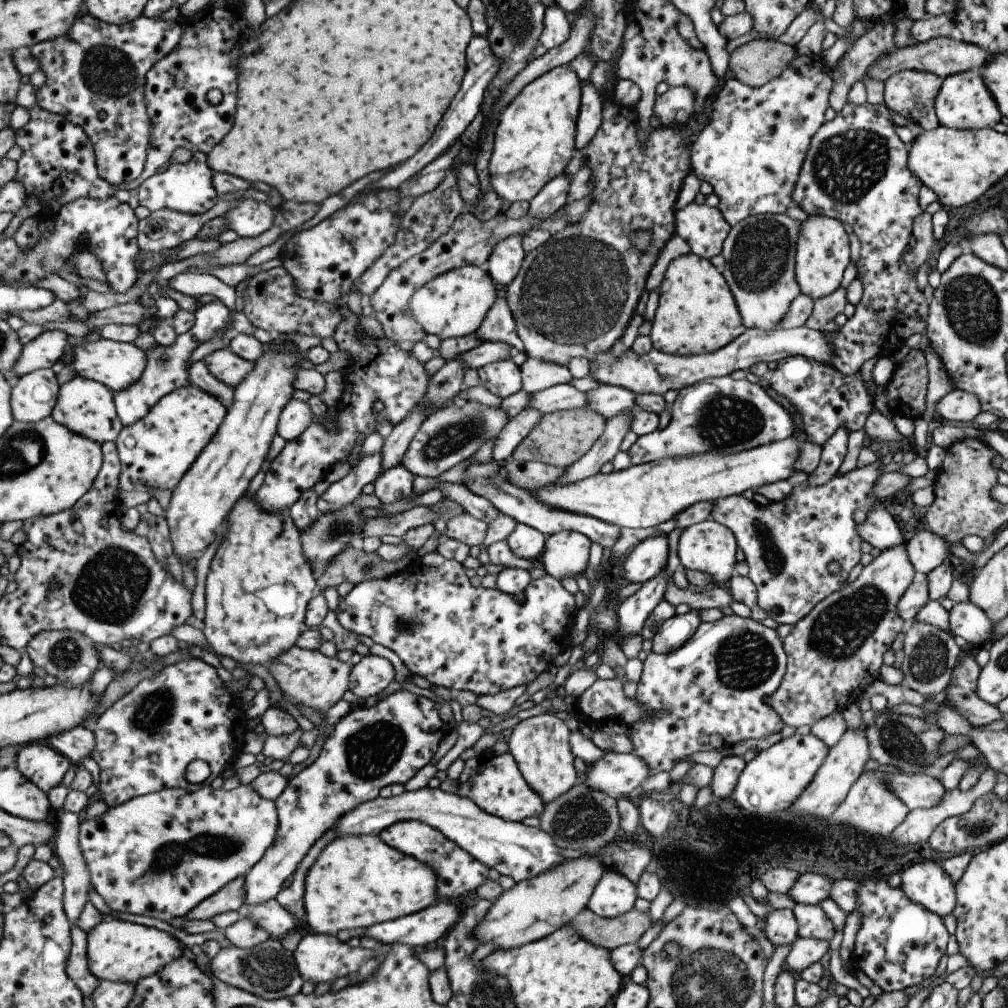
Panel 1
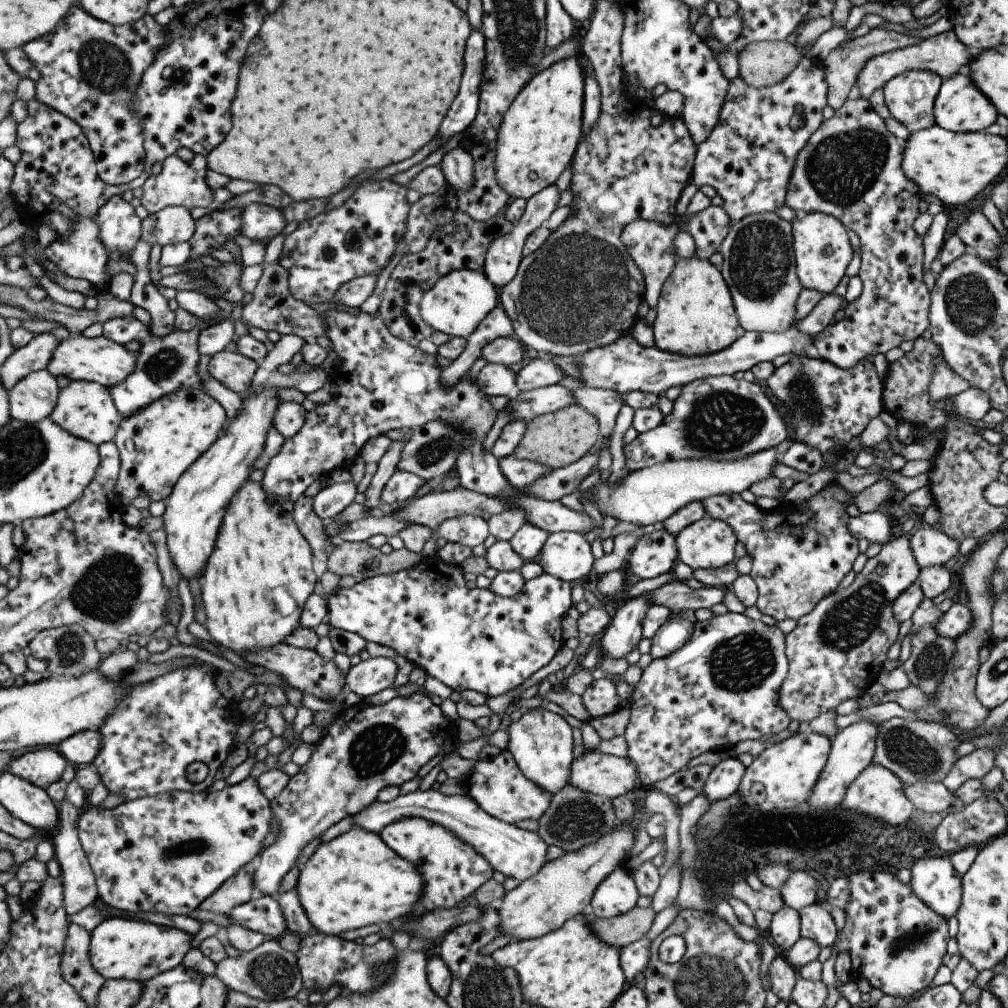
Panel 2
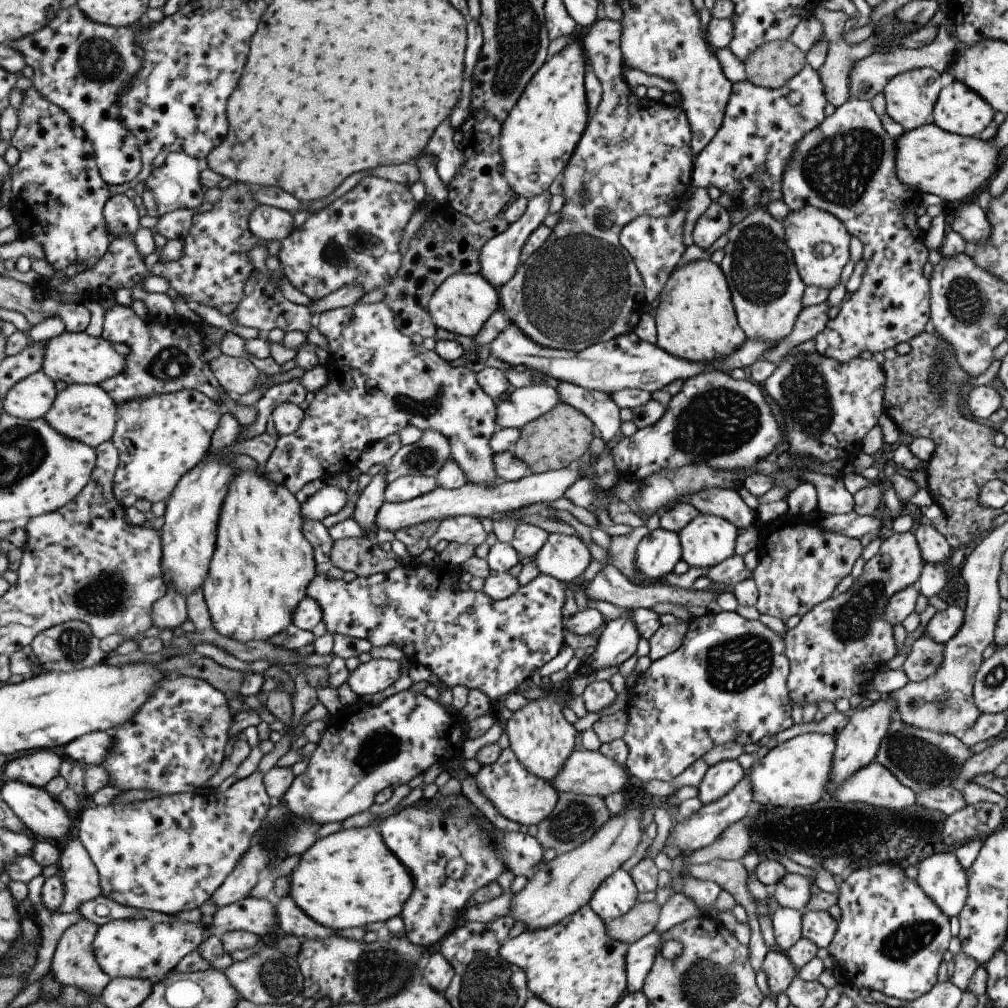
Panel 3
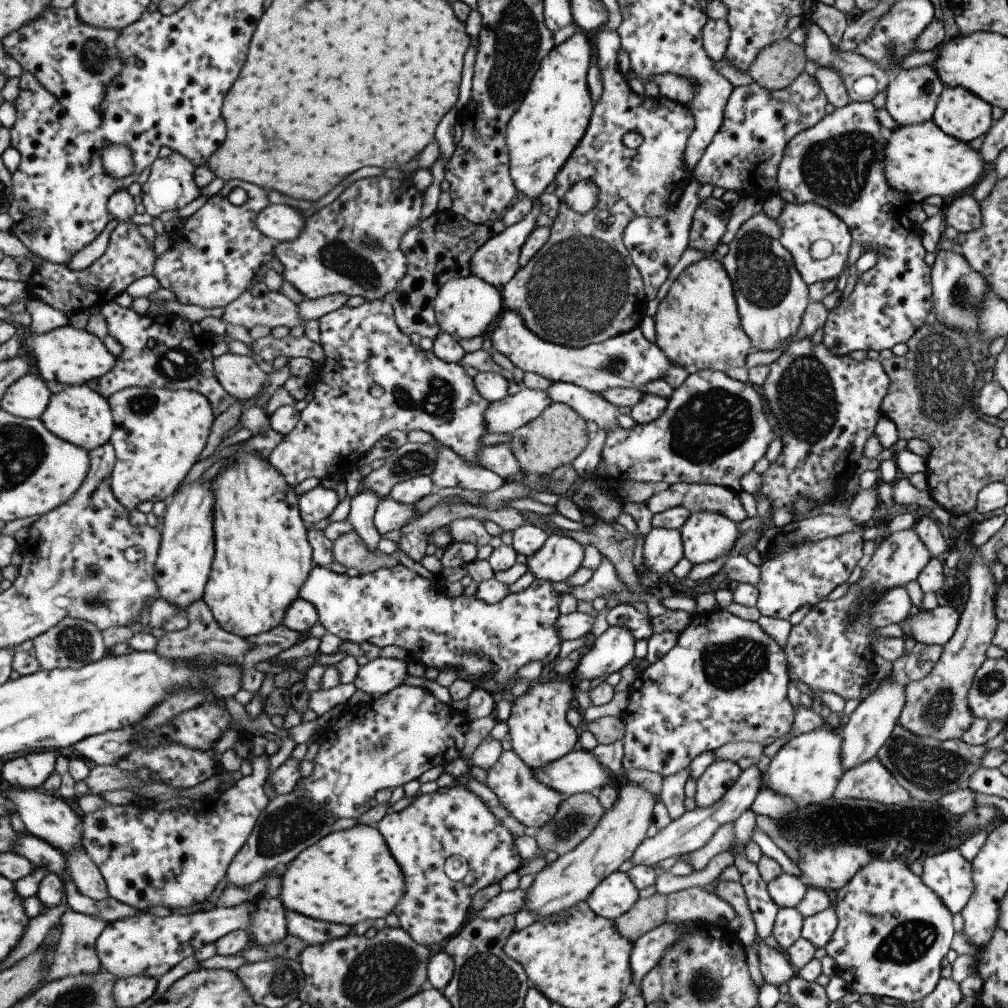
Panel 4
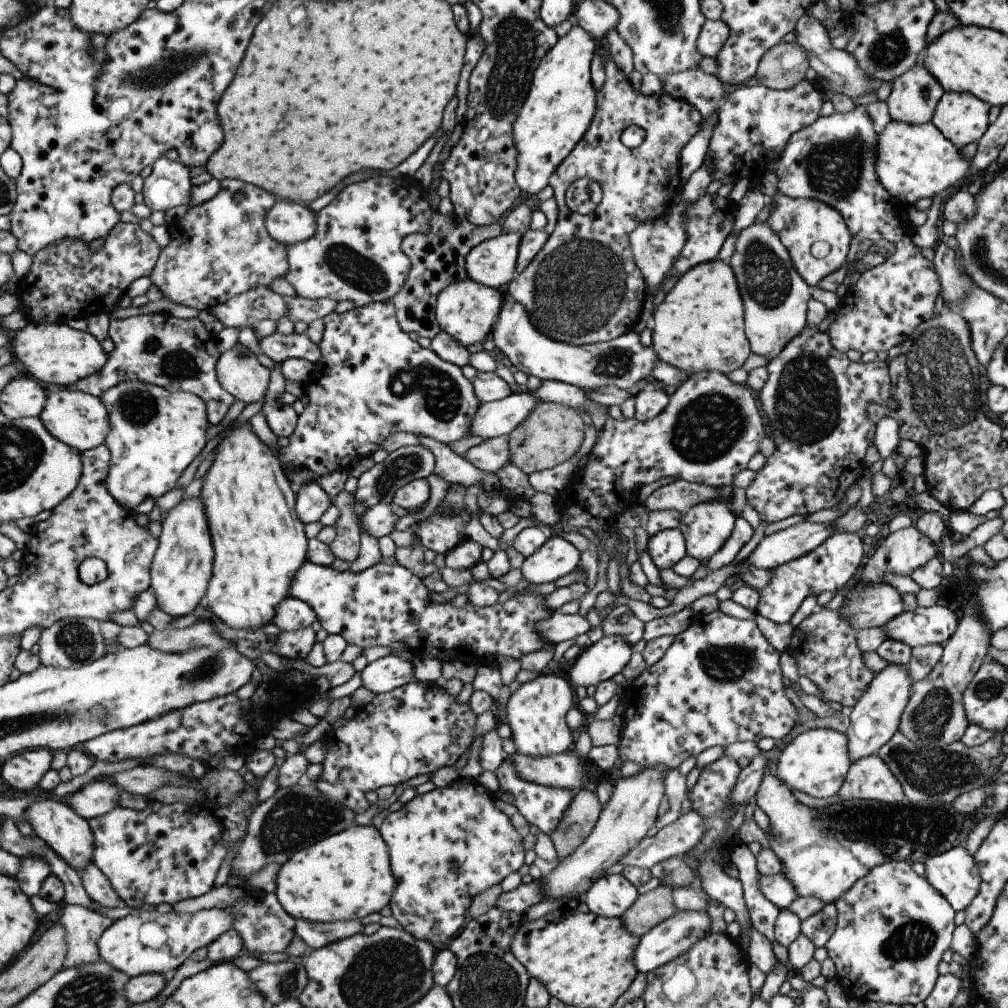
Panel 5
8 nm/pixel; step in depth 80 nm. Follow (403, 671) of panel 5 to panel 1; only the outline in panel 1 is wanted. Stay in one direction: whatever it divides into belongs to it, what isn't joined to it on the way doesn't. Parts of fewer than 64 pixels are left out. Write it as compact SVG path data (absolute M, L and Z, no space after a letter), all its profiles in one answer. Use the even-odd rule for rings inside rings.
M368 654L350 666L348 689L357 698L367 699L383 692L393 679L393 666L383 657Z

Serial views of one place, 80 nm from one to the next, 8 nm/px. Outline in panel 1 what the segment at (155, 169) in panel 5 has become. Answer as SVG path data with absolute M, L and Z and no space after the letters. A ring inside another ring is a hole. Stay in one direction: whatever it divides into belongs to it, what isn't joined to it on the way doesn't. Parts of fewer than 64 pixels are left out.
M194 152L190 160L183 163L171 163L163 172L154 174L138 188L139 204L151 212L159 209L173 209L187 214L206 213L219 197L211 187L212 170L206 162L206 154Z

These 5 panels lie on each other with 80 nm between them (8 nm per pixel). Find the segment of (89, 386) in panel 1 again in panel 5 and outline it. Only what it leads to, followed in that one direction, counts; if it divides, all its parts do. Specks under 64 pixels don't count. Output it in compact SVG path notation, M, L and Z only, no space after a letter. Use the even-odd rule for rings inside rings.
M68 388L49 395L39 417L55 438L82 453L105 444L111 432L110 411L102 398Z

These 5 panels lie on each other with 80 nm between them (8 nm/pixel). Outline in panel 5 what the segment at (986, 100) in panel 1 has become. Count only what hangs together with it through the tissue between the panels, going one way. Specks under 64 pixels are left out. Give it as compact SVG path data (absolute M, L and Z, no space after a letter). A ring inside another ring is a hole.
M943 93L938 98L930 123L939 130L943 138L952 142L955 148L961 149L965 144L977 142L987 130L990 125L987 121L989 108L990 105L986 102L981 102L971 93Z

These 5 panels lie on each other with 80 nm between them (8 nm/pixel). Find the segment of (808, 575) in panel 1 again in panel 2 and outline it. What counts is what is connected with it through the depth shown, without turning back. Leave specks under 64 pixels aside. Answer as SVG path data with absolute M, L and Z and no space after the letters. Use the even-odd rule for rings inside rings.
M831 482L829 487L821 489L817 494L813 495L810 499L807 499L807 502L804 502L804 504L800 507L796 507L794 504L788 503L783 498L779 501L779 506L777 506L775 510L771 510L771 512L763 512L757 508L755 504L752 505L746 503L739 497L739 493L729 493L707 497L699 502L703 505L708 517L726 522L732 528L732 531L736 536L736 540L741 542L741 544L745 547L746 554L750 557L752 562L749 576L753 579L753 582L755 582L758 592L754 604L757 607L757 610L759 610L762 615L769 615L770 617L773 617L776 621L783 620L785 618L791 618L791 620L797 621L798 618L801 618L804 614L811 612L816 602L819 602L822 598L825 598L827 595L835 592L838 588L839 582L841 582L841 578L843 578L843 576L845 576L845 574L853 568L853 560L857 558L859 551L857 551L857 539L853 538L851 533L847 530L846 518L849 516L845 512L844 506L847 503L853 503L854 498L848 496L839 484Z

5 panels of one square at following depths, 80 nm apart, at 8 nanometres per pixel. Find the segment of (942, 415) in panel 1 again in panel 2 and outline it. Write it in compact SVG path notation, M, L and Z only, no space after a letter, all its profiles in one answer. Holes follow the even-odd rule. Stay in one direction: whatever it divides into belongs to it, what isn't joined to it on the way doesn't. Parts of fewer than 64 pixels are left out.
M970 387L955 395L948 408L949 413L965 420L979 420L990 409L989 397L980 388Z

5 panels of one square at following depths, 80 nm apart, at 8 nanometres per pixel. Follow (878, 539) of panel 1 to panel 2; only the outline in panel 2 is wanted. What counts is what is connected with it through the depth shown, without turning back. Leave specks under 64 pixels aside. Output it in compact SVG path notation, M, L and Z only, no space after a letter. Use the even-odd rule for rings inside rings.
M879 511L859 513L846 518L847 530L853 538L868 540L870 543L885 544L891 536L891 525L895 518L886 517Z

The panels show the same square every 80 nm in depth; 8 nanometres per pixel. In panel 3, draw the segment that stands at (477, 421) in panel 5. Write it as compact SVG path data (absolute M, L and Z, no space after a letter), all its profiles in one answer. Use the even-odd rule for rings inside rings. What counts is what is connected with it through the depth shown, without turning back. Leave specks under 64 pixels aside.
M528 384L516 388L505 400L495 404L494 421L497 428L519 429L559 402L554 388Z

